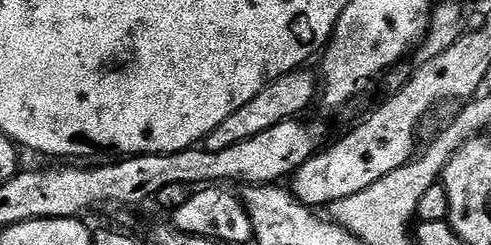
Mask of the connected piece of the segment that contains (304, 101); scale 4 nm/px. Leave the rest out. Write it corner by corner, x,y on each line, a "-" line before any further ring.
298,69
289,75
281,75
275,82
269,83
261,90
243,109
235,109
223,121
223,125
216,127
205,140
203,140
204,150
218,151
227,149
227,145
235,145
239,141
247,141
247,137
255,137
257,133
263,133
265,129
271,129
273,125
279,125
288,119
295,119
304,116
304,111
308,109
319,95
319,83
309,69

